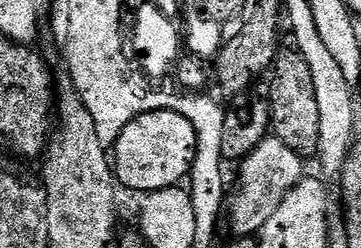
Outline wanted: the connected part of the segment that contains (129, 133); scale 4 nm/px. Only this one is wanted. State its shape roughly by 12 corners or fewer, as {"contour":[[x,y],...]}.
{"contour":[[180,112],[141,114],[112,147],[119,183],[163,190],[194,167]]}

